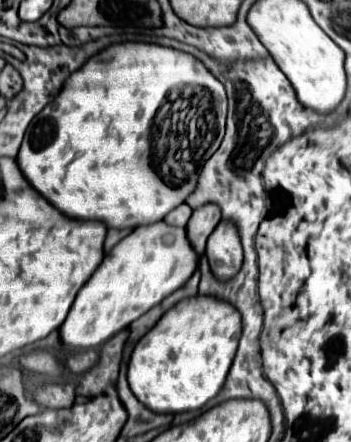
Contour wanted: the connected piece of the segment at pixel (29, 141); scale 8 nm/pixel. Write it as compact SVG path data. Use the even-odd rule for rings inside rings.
M144 42L110 44L100 54L92 56L80 70L70 74L58 96L38 114L38 118L34 118L34 122L30 122L16 162L26 180L30 180L30 184L62 214L80 220L100 220L106 222L108 228L136 228L142 224L162 220L174 206L186 200L186 196L194 190L198 182L202 162L218 150L224 138L224 122L226 122L226 90L222 82L198 58L194 58L188 52L160 44L144 44Z

